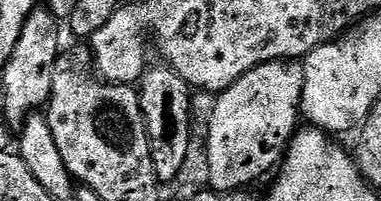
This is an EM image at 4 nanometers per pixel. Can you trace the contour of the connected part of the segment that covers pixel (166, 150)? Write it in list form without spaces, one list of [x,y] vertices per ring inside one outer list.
[[[166,63],[152,64],[137,82],[139,102],[149,135],[149,155],[153,155],[155,179],[160,183],[175,181],[187,165],[191,153],[191,96],[190,85],[172,71]]]

